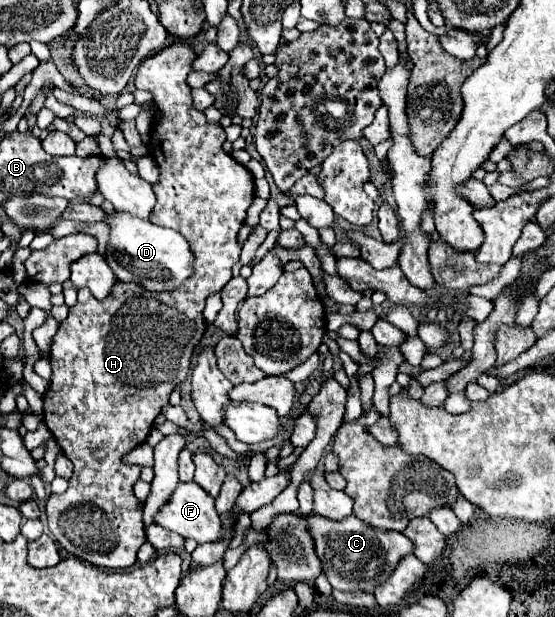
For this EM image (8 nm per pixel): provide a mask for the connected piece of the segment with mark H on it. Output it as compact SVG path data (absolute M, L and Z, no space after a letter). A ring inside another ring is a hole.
M176 41L148 57L138 67L134 79L136 89L150 91L154 97L154 121L148 147L160 169L160 179L152 185L156 205L150 221L170 227L186 237L194 253L192 277L188 277L180 289L160 293L148 291L142 285L118 281L104 301L92 297L88 289L78 289L78 303L70 309L66 321L60 323L50 345L52 379L44 393L44 423L62 453L72 461L74 475L62 495L50 495L46 501L48 529L68 553L96 567L124 569L134 565L136 553L146 541L142 507L132 491L142 467L126 465L122 457L146 441L160 409L168 405L168 395L186 379L194 347L200 343L206 329L202 315L206 297L222 291L222 287L232 279L232 265L240 259L242 249L238 243L238 231L244 225L246 211L254 199L252 173L222 149L222 143L226 141L224 129L218 123L208 121L204 111L198 111L192 103L192 89L186 83L186 77L192 71L194 57L196 49L190 41Z

